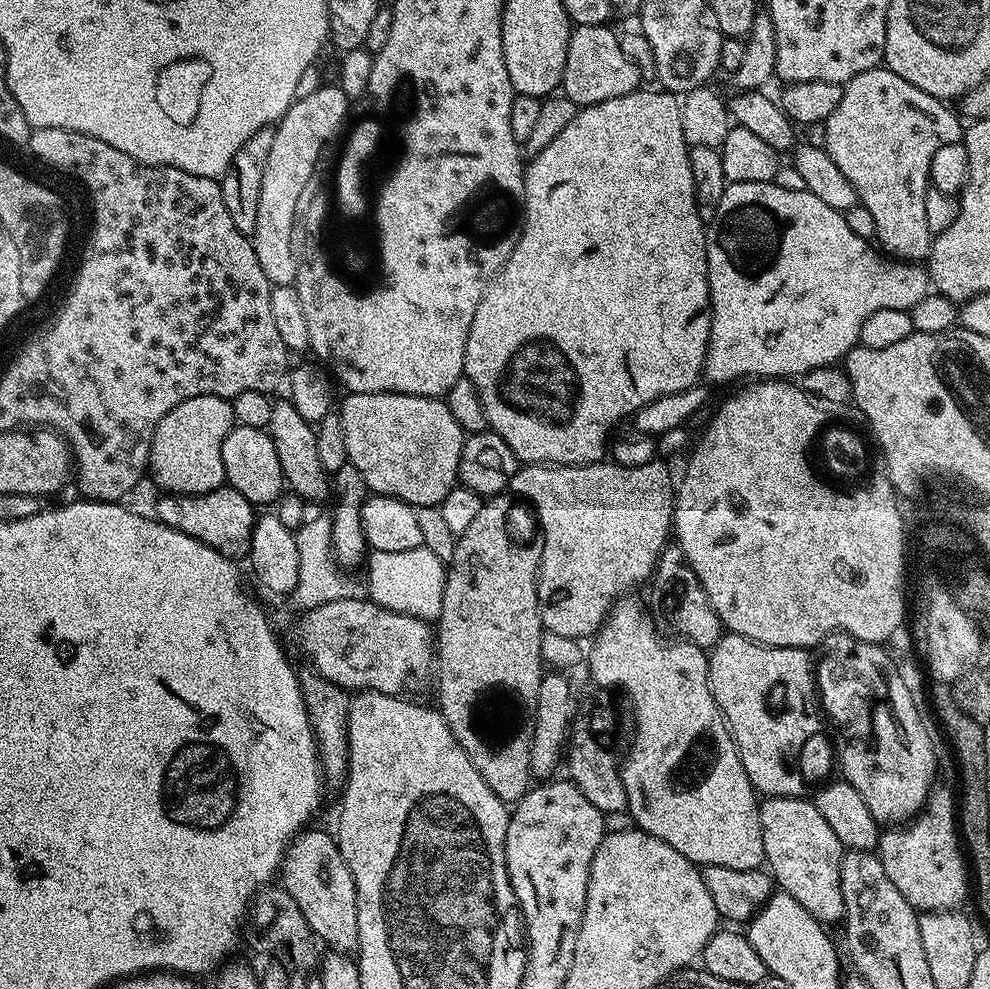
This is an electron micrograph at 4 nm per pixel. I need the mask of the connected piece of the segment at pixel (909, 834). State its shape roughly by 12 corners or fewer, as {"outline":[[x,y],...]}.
{"outline":[[937,787],[881,831],[882,870],[917,913],[970,892],[958,800]]}

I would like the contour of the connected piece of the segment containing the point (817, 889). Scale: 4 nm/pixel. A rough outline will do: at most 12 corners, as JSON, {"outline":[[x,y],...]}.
{"outline":[[811,799],[759,806],[779,891],[821,924],[844,919],[846,849]]}

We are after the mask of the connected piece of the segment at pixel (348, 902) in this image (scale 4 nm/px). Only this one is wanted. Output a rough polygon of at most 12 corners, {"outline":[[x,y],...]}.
{"outline":[[305,830],[278,880],[317,941],[359,949],[354,874],[331,831]]}

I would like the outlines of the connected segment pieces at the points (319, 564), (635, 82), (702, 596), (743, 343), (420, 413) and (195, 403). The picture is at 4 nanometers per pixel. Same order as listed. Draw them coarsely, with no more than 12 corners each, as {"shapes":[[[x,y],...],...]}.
{"shapes":[[[329,515],[295,531],[298,614],[362,592],[332,555]],[[575,25],[563,95],[578,106],[637,91],[611,27]],[[679,546],[660,554],[655,623],[705,650],[722,625]],[[728,184],[703,379],[843,361],[929,295],[845,213]],[[348,392],[365,489],[416,508],[457,487],[466,433],[434,396]],[[186,398],[158,422],[151,479],[165,493],[225,483],[232,401]]]}

